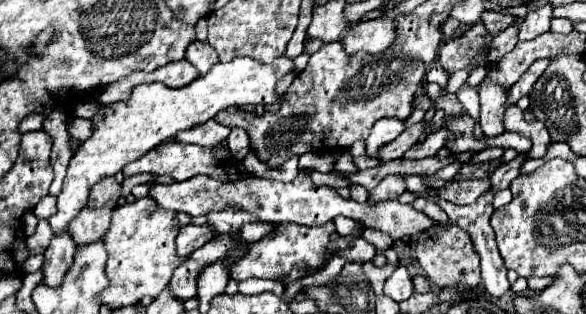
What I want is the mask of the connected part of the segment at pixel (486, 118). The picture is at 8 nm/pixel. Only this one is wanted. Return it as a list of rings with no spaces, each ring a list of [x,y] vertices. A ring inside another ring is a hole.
[[[489,82],[489,84],[481,84],[479,90],[481,96],[481,128],[487,137],[495,137],[501,134],[503,128],[503,112],[505,112],[505,98],[507,92]]]

